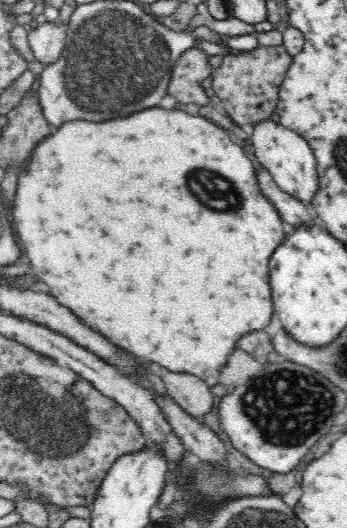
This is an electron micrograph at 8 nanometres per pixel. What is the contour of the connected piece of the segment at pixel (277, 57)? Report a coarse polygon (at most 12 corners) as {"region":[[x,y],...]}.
{"region":[[283,44],[223,57],[208,90],[236,126],[276,112]]}

